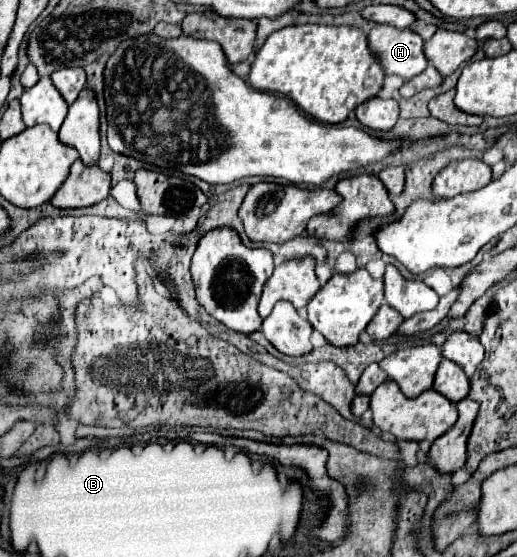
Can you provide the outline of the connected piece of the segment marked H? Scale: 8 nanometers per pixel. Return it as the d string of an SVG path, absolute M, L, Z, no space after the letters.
M375 24L369 34L369 48L377 56L385 74L397 74L405 80L427 68L423 38L413 30L399 30L389 24Z

